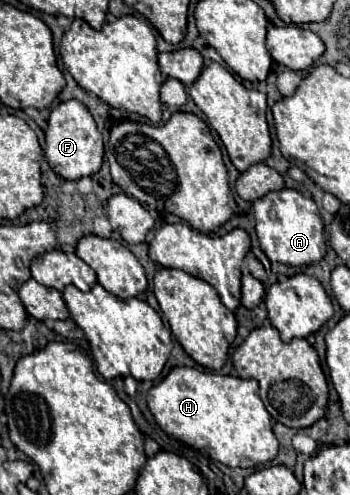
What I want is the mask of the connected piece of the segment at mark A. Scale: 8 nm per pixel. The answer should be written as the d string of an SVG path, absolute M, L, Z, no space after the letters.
M281 188L269 192L253 202L253 218L259 236L259 244L271 262L281 262L289 266L305 266L319 262L325 256L325 234L319 208L313 198L303 196L297 190Z

